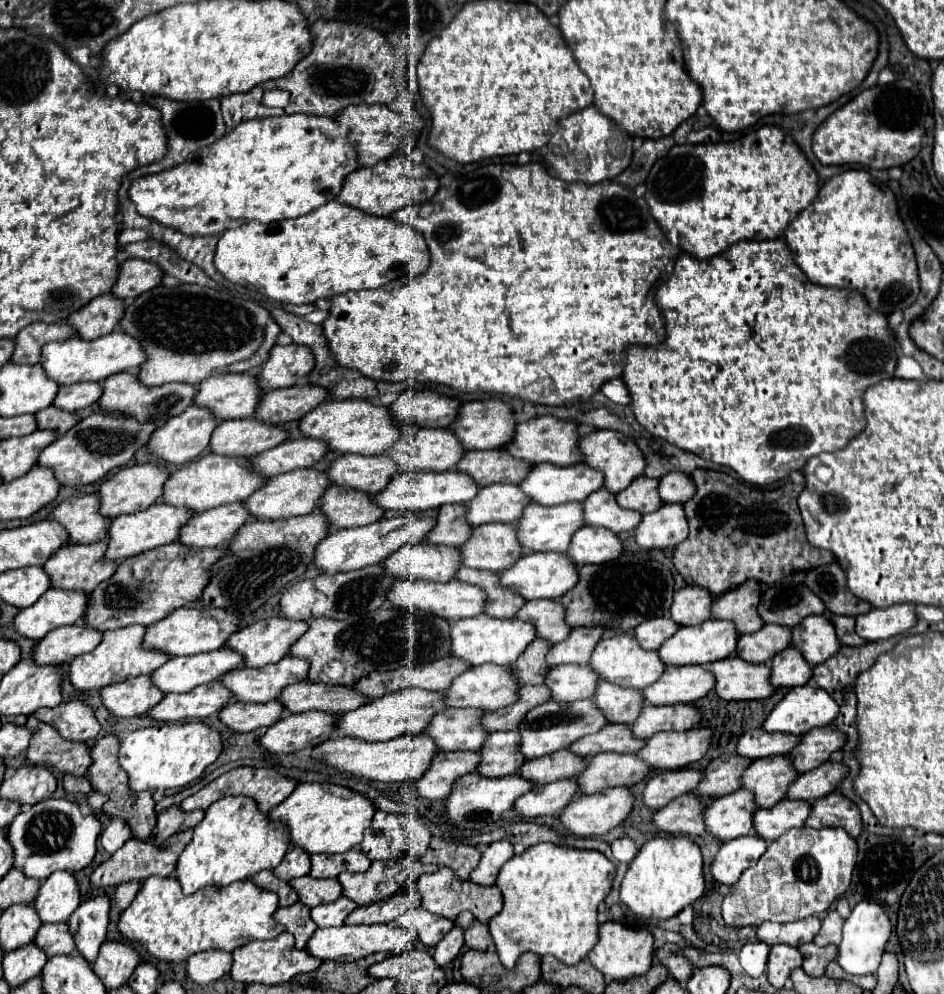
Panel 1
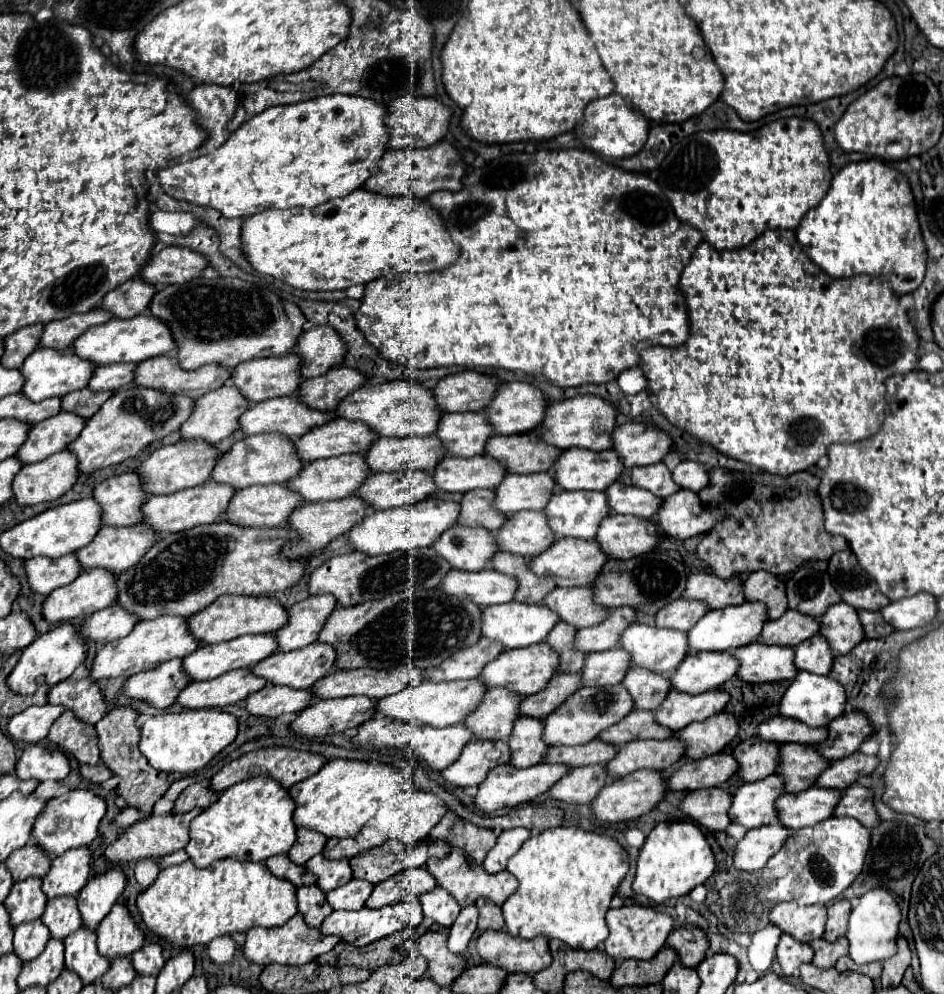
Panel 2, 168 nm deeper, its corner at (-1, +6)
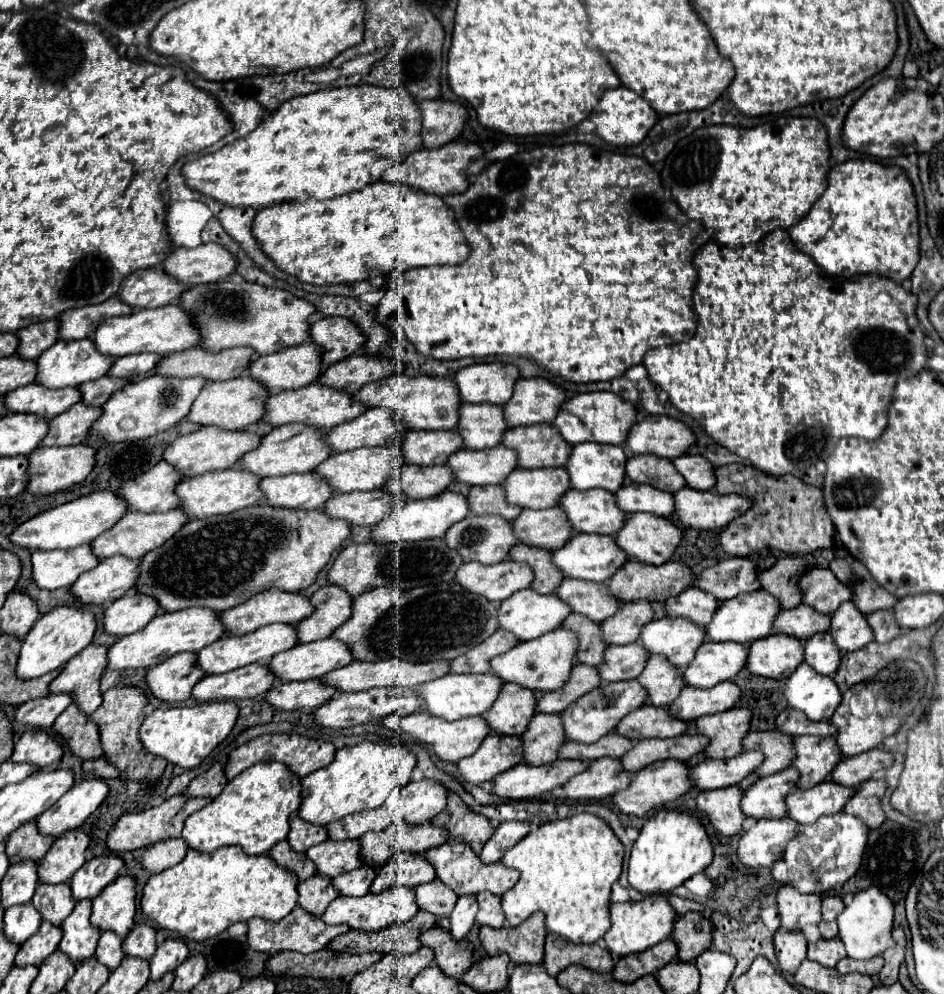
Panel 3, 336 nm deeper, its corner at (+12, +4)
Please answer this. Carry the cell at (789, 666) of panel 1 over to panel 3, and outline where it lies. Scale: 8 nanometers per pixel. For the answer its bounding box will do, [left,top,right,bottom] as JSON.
[804,633,842,675]

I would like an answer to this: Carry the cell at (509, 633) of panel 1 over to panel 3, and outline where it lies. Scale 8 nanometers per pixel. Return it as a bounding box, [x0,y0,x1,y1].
[498,589,572,641]

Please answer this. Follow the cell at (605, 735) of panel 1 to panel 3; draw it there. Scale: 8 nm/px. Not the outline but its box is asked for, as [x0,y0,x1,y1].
[616,705,688,741]

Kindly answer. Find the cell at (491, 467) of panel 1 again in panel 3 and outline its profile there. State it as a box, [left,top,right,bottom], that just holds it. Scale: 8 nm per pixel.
[502,425,572,469]

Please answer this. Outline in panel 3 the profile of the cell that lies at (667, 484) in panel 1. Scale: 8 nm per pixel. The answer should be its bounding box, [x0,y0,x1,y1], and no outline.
[672,455,716,491]

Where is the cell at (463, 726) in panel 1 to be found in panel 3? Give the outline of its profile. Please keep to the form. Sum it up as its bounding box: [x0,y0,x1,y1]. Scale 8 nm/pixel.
[486,683,536,735]

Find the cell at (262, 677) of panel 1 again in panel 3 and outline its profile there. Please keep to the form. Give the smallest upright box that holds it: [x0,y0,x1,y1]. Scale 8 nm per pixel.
[270,637,352,681]

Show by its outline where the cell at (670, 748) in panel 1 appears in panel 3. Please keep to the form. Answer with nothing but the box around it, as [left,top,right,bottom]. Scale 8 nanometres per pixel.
[698,707,752,759]

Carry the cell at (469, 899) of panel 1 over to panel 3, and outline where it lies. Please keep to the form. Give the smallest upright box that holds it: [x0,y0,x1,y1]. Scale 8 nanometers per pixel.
[426,837,520,895]

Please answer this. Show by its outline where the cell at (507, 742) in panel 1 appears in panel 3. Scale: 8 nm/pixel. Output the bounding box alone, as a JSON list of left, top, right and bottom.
[522,713,564,765]

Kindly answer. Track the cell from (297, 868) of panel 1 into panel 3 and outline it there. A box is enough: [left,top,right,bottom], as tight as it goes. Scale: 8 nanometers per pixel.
[288,815,328,851]

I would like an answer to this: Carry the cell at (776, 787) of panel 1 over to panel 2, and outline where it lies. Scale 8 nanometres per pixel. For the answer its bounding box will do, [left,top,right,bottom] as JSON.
[777,745,829,793]

